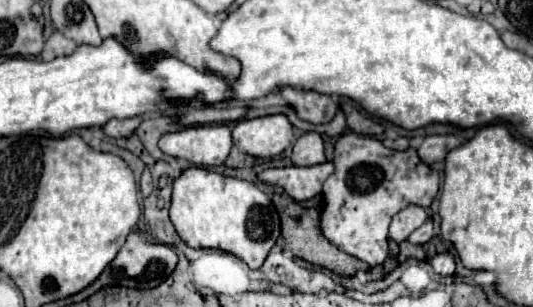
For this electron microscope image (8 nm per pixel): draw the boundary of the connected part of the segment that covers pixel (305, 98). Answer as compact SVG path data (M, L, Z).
M283 88L281 96L295 108L301 120L307 120L311 124L327 124L335 118L339 110L339 104L331 96L319 92Z

